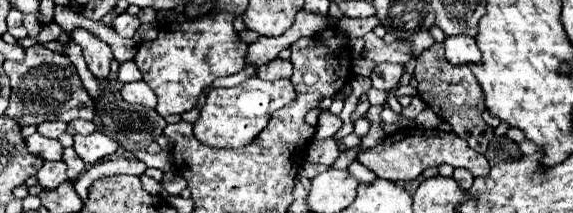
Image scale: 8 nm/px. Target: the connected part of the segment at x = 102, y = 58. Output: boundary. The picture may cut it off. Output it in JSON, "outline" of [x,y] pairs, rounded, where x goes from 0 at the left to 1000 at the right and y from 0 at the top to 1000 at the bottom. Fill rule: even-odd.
{"outline":[[[134,127],[124,155],[124,183],[145,230],[145,268],[152,286],[155,333],[166,362],[190,362],[190,296],[197,277],[197,249],[190,230],[187,202],[180,202],[176,183],[169,183],[166,164],[159,164],[152,136]]]}

